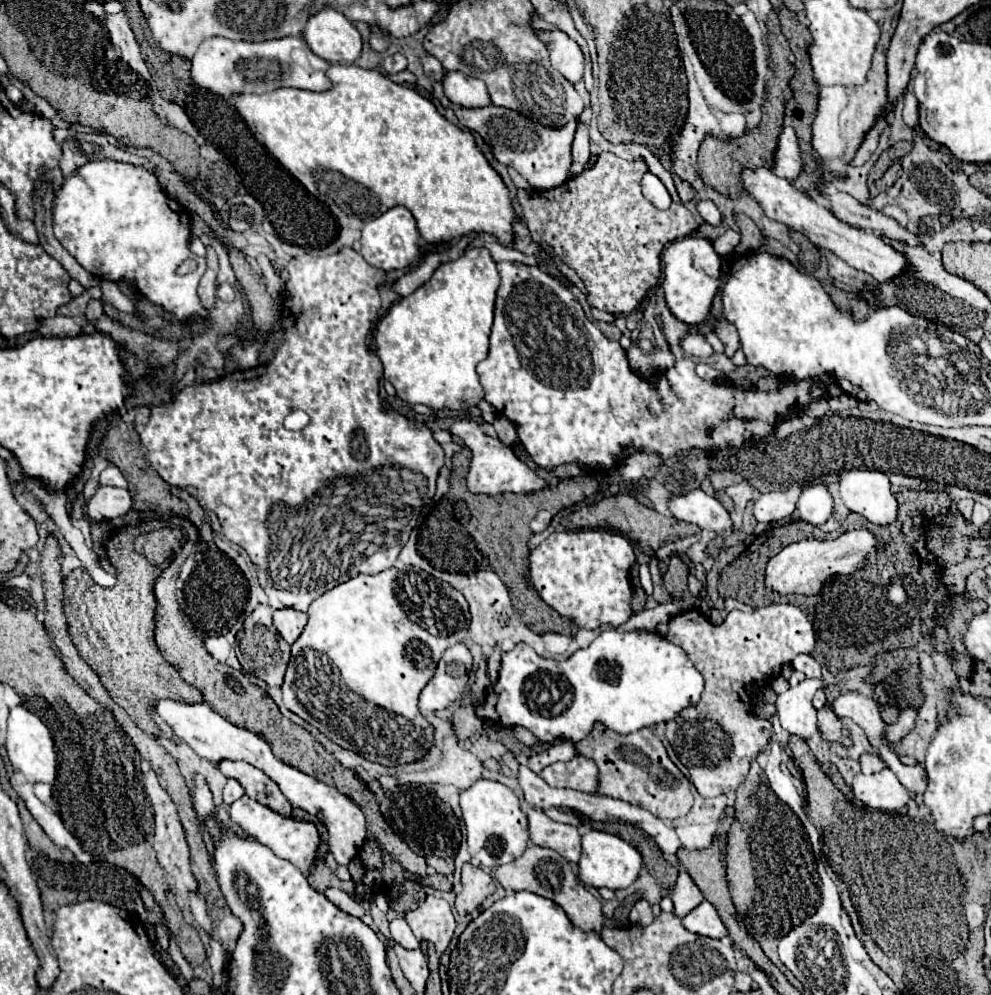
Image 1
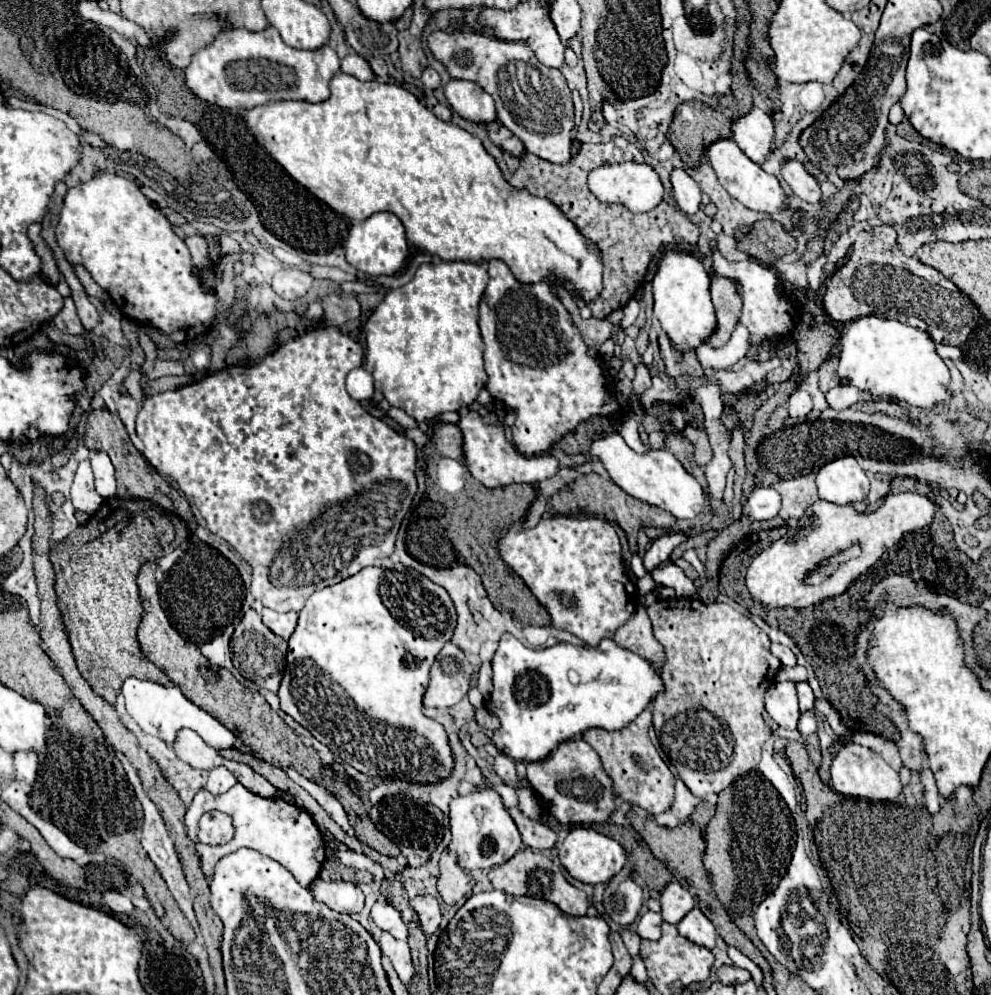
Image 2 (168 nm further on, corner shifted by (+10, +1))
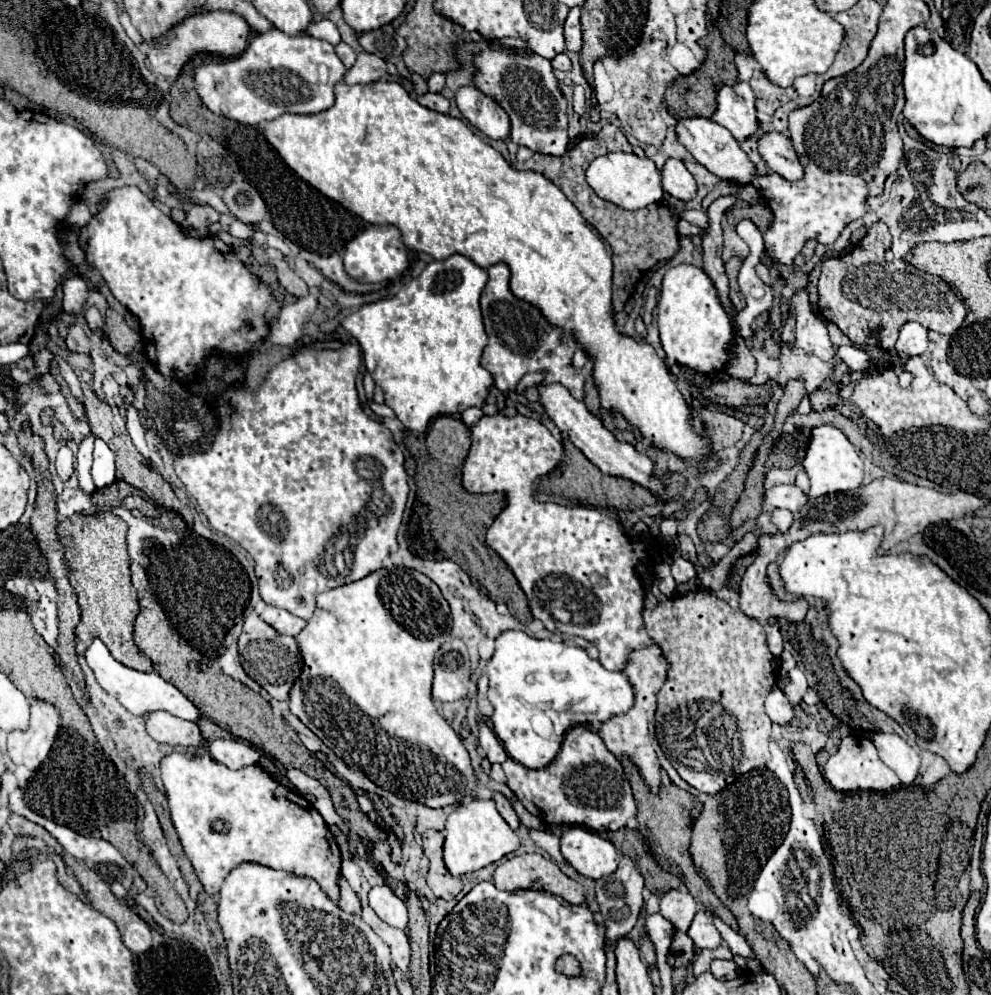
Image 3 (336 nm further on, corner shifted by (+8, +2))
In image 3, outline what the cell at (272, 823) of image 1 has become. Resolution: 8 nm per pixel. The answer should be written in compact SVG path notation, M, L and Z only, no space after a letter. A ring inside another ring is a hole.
M201 740L199 750L201 752L193 758L189 758L181 750L173 750L171 754L163 756L161 780L169 798L171 818L181 838L183 850L187 858L193 860L193 868L201 884L205 886L205 892L213 898L219 898L219 890L227 874L235 866L239 866L239 862L255 862L273 870L285 870L297 876L315 878L321 888L325 888L329 898L337 904L341 854L321 814L301 794L273 780L273 776L267 774L259 764L229 770L227 766L211 758L205 740ZM237 810L267 810L273 812L273 816L267 816L267 820L261 820L261 824L257 818L245 824L245 820L239 822ZM217 820L223 820L227 824L227 832L217 832L213 828L213 822ZM239 832L249 832L255 836L237 840ZM259 832L267 834L267 838L261 838L261 842L257 836ZM275 834L283 834L283 838L275 838Z

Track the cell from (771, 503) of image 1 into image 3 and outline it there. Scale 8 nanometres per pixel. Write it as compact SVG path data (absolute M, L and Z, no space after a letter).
M775 486L771 490L765 492L765 506L769 508L787 508L791 510L793 514L801 512L801 508L807 504L809 496L797 488L797 486Z

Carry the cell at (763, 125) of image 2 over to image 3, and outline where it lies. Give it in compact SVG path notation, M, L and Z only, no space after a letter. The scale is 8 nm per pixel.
M747 82L721 86L717 90L717 108L711 116L717 124L725 126L735 140L745 140L757 130L755 94Z

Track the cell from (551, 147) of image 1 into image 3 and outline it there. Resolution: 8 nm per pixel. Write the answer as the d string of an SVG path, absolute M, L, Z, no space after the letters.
M427 92L427 94L419 96L417 102L423 104L425 108L429 108L429 110L435 110L435 112L441 112L441 114L447 114L449 112L449 100L443 94Z

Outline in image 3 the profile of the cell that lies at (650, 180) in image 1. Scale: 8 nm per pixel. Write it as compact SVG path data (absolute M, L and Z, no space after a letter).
M613 152L595 158L587 168L587 182L597 192L599 198L609 200L625 210L639 210L653 202L661 202L661 174L649 158L639 158L627 152Z

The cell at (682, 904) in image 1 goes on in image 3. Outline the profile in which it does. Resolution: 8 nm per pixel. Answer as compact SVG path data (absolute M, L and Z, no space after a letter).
M669 890L661 898L661 914L677 928L687 932L695 912L699 910L697 900L683 890Z

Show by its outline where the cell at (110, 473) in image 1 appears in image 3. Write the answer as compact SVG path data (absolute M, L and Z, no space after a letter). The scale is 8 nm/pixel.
M95 438L95 450L93 450L93 468L91 476L97 488L103 488L115 480L115 462L111 448L101 440Z

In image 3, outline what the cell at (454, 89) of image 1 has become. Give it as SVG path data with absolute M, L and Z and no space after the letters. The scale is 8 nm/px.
M475 86L459 88L457 106L461 114L485 136L493 140L505 140L509 136L511 124L507 112L493 100L479 92Z

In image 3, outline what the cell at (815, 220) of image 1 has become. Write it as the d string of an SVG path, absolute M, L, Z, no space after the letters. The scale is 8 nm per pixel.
M687 116L677 120L675 126L677 132L677 140L693 154L693 158L703 164L709 172L713 172L715 176L723 178L723 180L737 180L739 184L749 184L755 168L753 164L747 160L747 154L739 148L737 140L731 136L731 132L723 126L719 126L715 120L711 118L703 118L703 116Z

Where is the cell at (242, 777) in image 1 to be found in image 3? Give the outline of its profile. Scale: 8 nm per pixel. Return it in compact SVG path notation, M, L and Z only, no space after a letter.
M157 710L155 714L145 714L145 728L151 738L161 744L169 744L173 748L189 748L199 746L201 734L195 722L187 722L183 718L175 718L165 710Z

